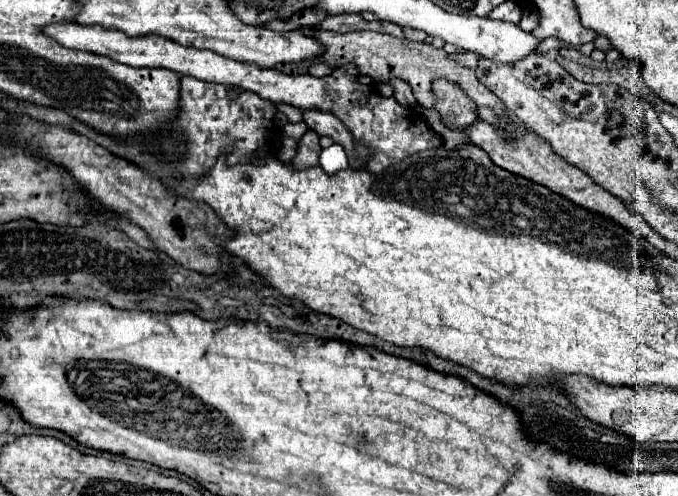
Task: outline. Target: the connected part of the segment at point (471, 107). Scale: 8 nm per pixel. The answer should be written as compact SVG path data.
M437 78L437 82L433 82L433 96L433 110L441 114L441 120L447 128L465 132L469 126L473 126L473 122L477 122L475 102L469 100L465 90L461 90L455 82Z

